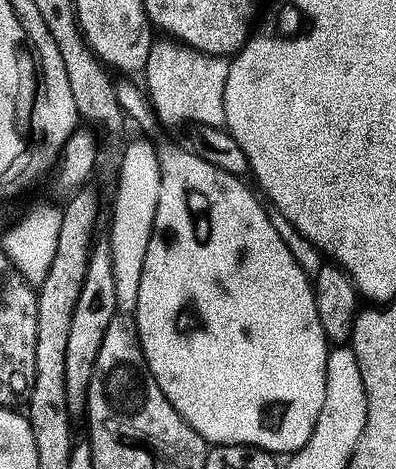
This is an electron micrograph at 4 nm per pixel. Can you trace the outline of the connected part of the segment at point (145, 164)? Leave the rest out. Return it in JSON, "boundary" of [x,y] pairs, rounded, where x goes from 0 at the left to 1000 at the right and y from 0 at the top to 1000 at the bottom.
{"boundary":[[[333,303],[303,345],[303,399],[283,439],[283,552],[288,554],[288,614],[293,657],[303,665],[341,663],[348,623],[359,614],[359,580],[369,537],[379,529],[384,488],[399,461],[399,418],[409,409],[409,367],[396,313],[374,303]]]}

